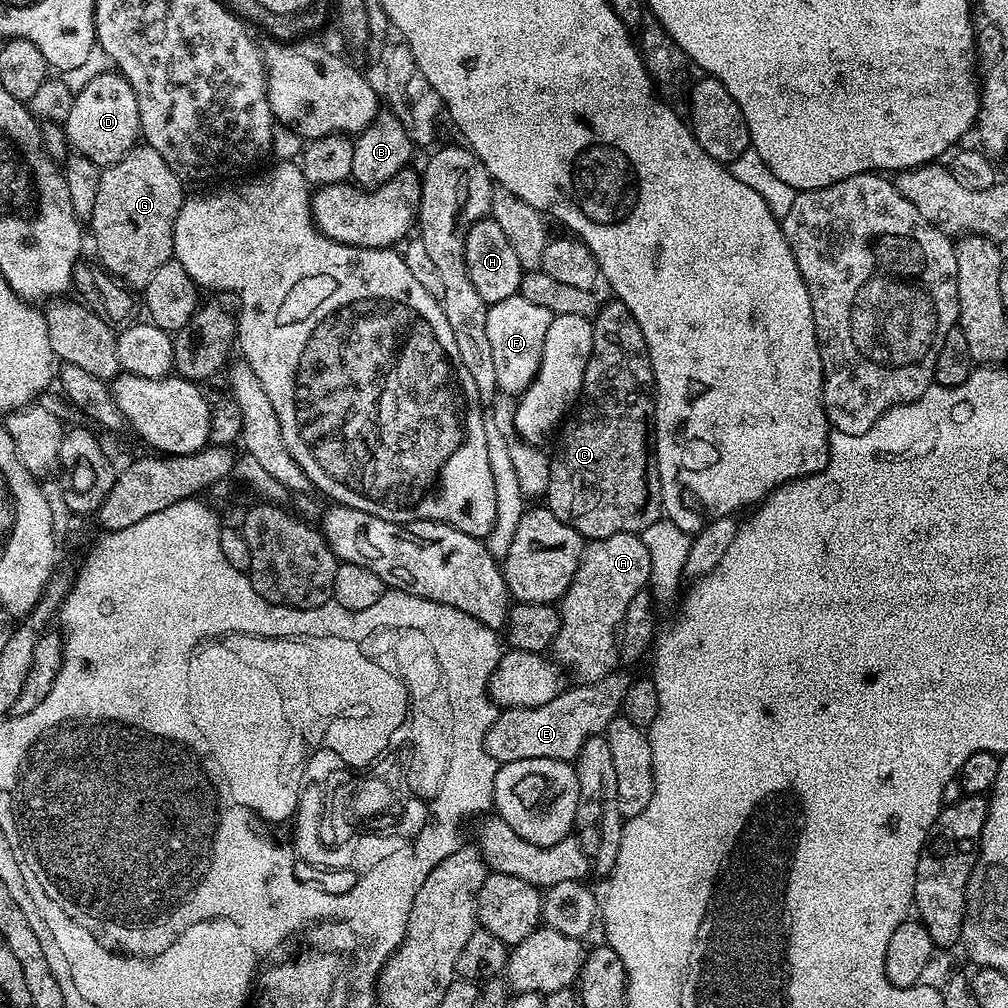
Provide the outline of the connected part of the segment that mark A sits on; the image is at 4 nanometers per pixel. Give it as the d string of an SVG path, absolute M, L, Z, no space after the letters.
M623 532L622 534L614 534L610 538L602 538L601 540L593 540L580 553L580 565L574 574L574 578L570 582L570 586L566 589L563 596L558 601L558 611L560 613L560 629L556 641L552 644L551 651L556 652L555 659L559 661L565 669L568 668L577 676L577 681L593 684L602 678L606 678L610 673L617 671L618 668L618 633L620 624L624 621L626 614L626 606L630 606L630 598L634 598L634 594L645 591L646 585L652 579L652 567L650 566L650 554L646 550L643 539L637 533Z

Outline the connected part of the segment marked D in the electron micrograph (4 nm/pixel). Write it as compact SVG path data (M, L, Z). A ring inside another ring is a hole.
M119 71L101 72L73 95L70 114L64 119L63 127L69 145L100 169L118 162L129 150L137 147L141 139L138 102L132 92L132 83Z

